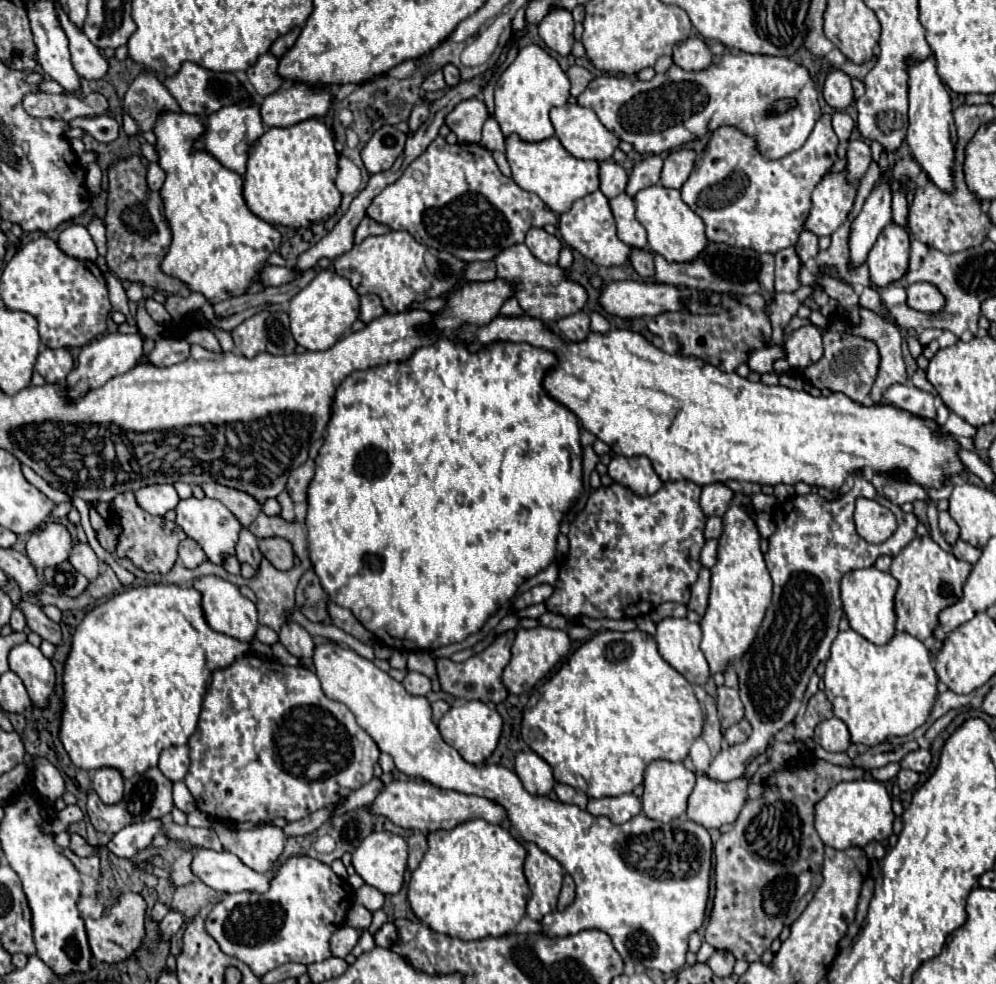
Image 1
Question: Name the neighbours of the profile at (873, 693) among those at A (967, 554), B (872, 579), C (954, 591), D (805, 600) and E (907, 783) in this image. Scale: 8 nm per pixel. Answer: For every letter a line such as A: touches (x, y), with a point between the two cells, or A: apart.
A: apart
B: touches (868, 639)
C: touches (912, 635)
D: touches (830, 646)
E: apart

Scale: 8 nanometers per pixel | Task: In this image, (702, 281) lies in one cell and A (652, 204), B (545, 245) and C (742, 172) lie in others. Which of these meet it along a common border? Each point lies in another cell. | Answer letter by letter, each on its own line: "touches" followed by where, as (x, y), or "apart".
A: touches (677, 261)
B: apart
C: touches (743, 248)

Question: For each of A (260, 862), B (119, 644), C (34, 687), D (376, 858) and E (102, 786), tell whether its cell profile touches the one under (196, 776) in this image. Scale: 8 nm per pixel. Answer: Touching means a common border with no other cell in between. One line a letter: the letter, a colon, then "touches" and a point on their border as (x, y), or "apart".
A: touches (221, 821)
B: touches (207, 689)
C: apart
D: apart
E: apart

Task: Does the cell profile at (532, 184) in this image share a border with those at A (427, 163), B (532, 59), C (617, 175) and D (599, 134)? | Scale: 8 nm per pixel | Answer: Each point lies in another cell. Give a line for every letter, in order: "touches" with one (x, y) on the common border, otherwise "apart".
A: touches (536, 195)
B: touches (529, 141)
C: touches (598, 175)
D: touches (571, 153)

